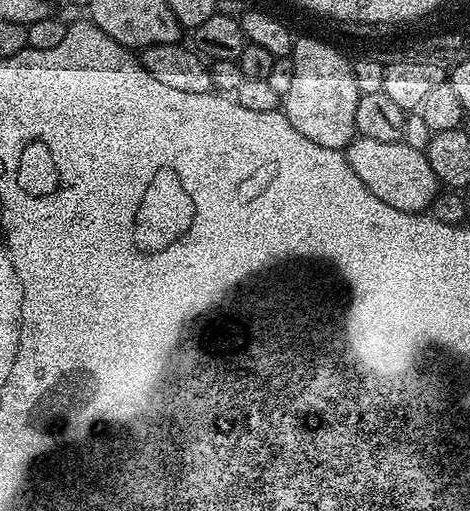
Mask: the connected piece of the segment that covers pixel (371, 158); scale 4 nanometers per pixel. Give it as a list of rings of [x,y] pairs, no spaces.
[[[357,137],[346,148],[346,162],[352,172],[358,173],[360,186],[365,187],[376,202],[390,205],[393,211],[405,211],[408,216],[427,212],[442,187],[434,169],[430,169],[427,154],[410,149],[403,141],[383,143]]]

